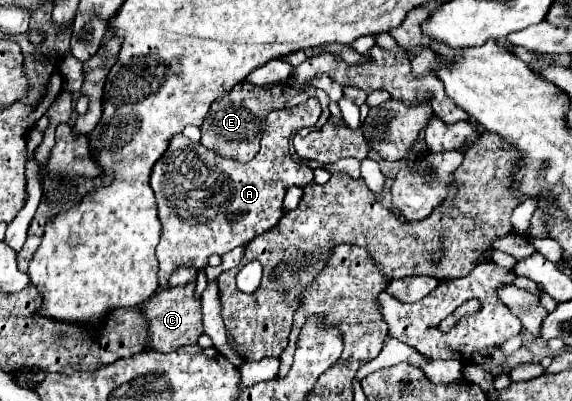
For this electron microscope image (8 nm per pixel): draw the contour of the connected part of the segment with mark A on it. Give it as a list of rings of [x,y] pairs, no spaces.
[[[308,98],[300,106],[292,106],[288,110],[272,110],[272,114],[268,114],[268,118],[266,118],[266,128],[262,134],[262,148],[246,164],[240,164],[232,158],[218,156],[214,150],[208,150],[202,144],[190,142],[184,134],[178,134],[170,140],[166,154],[154,166],[152,178],[150,178],[150,186],[152,186],[152,190],[156,194],[156,202],[158,202],[158,218],[162,222],[162,238],[156,248],[156,258],[160,262],[160,270],[158,270],[160,290],[166,288],[166,282],[176,268],[180,268],[180,266],[194,268],[194,270],[206,268],[208,258],[212,254],[222,256],[236,246],[248,244],[252,238],[266,232],[282,218],[280,210],[282,210],[282,200],[284,200],[286,190],[290,186],[304,188],[314,180],[310,166],[298,164],[292,160],[292,156],[288,152],[290,136],[300,128],[314,126],[318,122],[318,118],[320,118],[320,102],[316,98]]]

